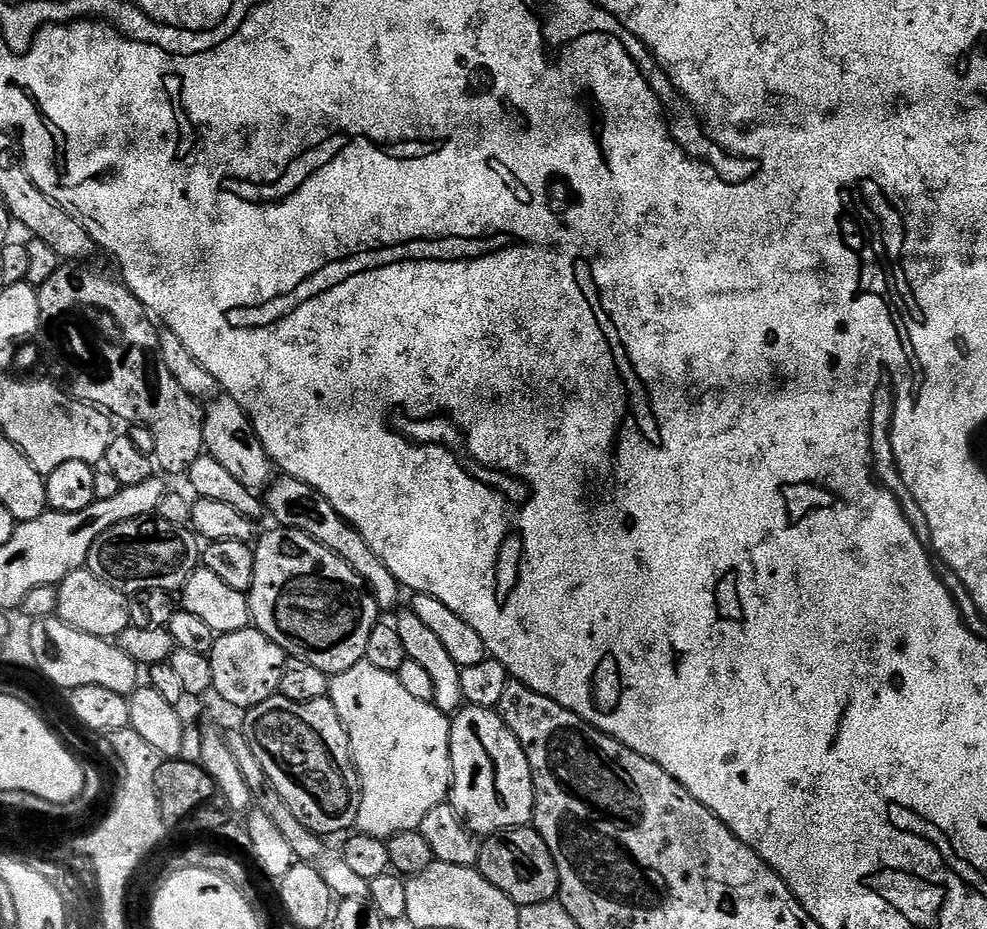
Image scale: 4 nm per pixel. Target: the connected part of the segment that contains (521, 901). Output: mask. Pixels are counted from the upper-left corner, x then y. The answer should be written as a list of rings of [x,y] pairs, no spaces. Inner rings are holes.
[[[532,826],[493,832],[483,837],[478,867],[491,884],[498,886],[498,890],[502,890],[502,894],[509,896],[518,906],[556,900],[560,891],[554,858],[546,842]]]

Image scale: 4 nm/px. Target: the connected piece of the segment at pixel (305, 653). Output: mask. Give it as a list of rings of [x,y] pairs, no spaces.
[[[276,526],[273,529],[273,532],[268,532],[265,536],[263,533],[254,544],[254,551],[256,553],[256,557],[254,558],[254,582],[246,594],[248,605],[252,611],[252,624],[259,632],[266,634],[266,638],[270,638],[270,642],[282,646],[282,650],[288,656],[302,658],[302,662],[310,662],[310,666],[318,666],[318,670],[322,670],[330,678],[342,674],[346,670],[350,670],[350,666],[359,664],[364,660],[366,642],[370,642],[370,630],[374,630],[374,626],[381,619],[382,613],[376,604],[376,597],[372,595],[368,585],[364,583],[363,578],[348,563],[342,558],[338,558],[329,548],[322,546],[314,538],[310,538],[296,528]]]

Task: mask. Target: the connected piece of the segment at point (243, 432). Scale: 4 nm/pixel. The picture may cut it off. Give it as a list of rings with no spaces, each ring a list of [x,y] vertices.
[[[220,394],[209,399],[203,409],[204,447],[207,455],[218,458],[218,462],[222,462],[222,466],[230,470],[230,475],[242,482],[242,486],[257,494],[263,493],[274,479],[274,465],[242,405],[234,402],[234,398]]]

